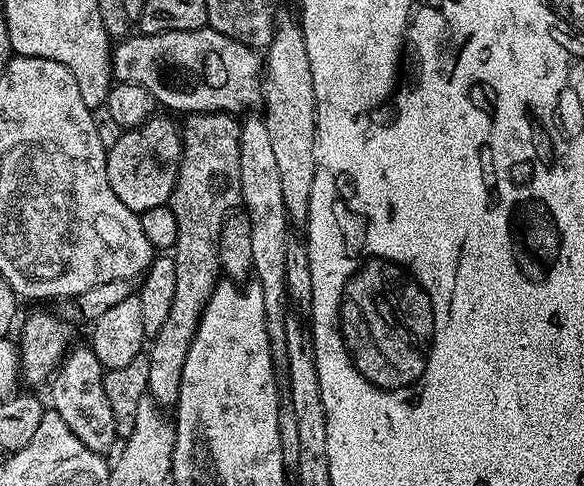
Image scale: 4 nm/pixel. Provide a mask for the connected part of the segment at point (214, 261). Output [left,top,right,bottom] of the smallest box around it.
[146,111,242,409]

